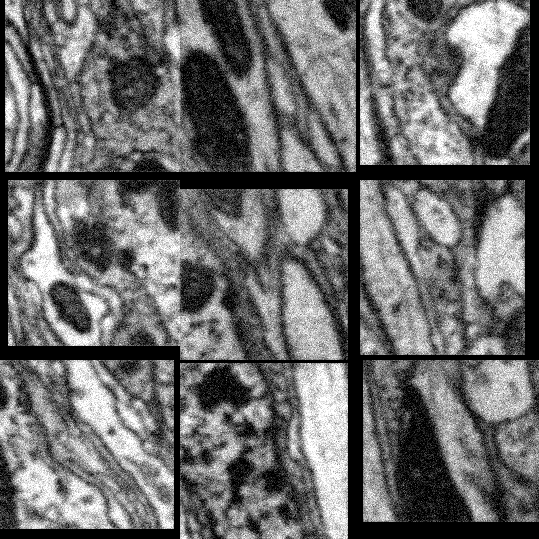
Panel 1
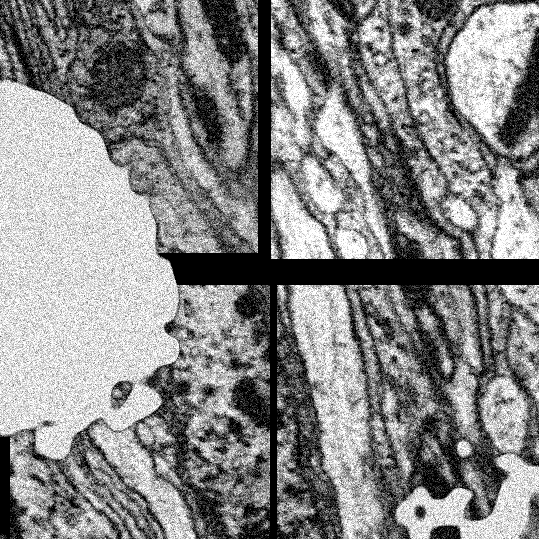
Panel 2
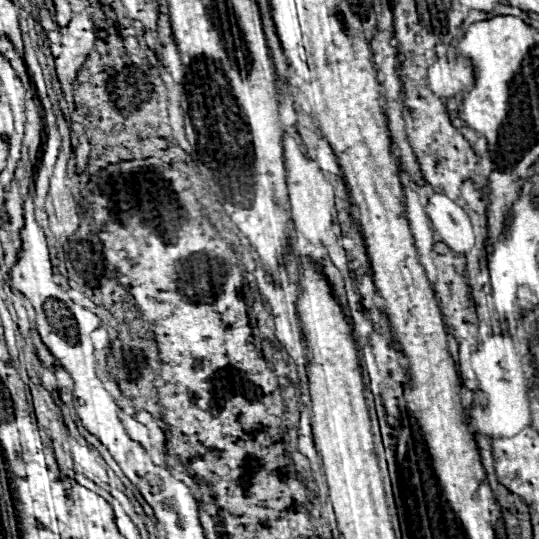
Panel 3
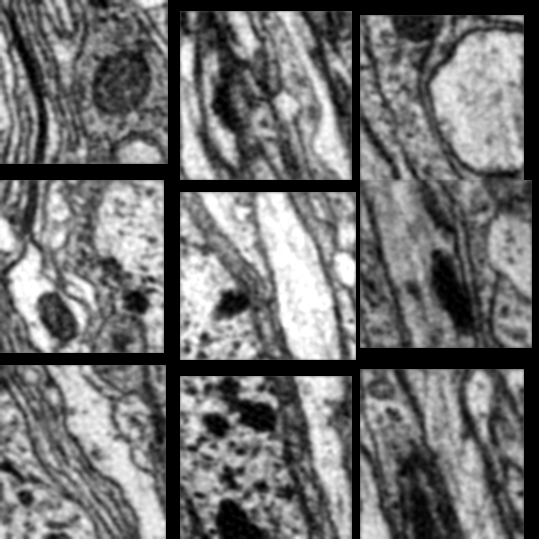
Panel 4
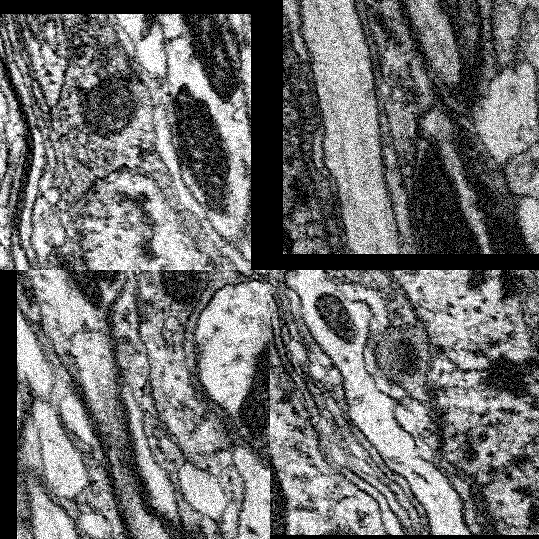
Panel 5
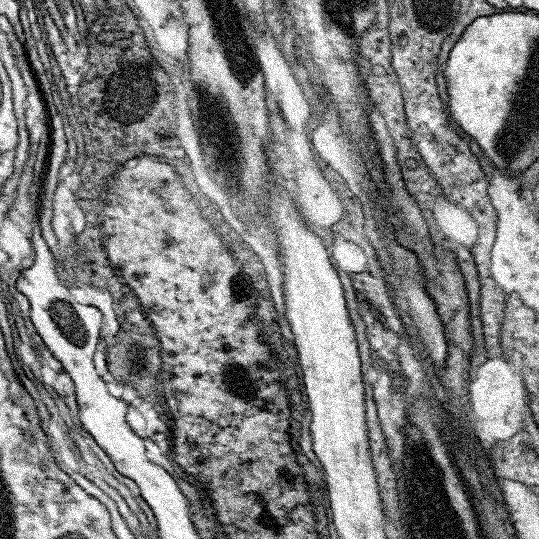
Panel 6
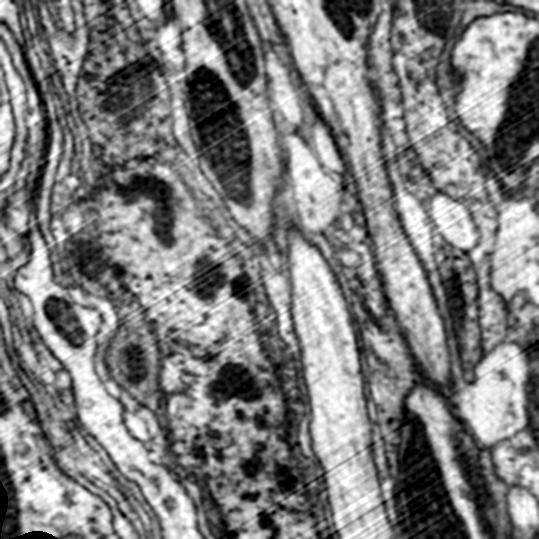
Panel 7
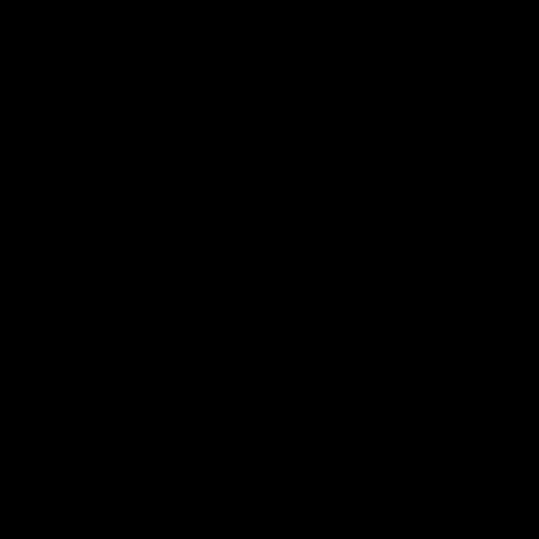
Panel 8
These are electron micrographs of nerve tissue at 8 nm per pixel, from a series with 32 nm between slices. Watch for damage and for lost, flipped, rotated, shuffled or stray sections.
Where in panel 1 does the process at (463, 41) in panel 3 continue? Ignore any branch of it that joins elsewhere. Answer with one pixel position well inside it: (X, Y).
(522, 75)

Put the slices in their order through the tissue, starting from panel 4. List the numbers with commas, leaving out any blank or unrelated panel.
4, 2, 6, 5, 7, 1, 3

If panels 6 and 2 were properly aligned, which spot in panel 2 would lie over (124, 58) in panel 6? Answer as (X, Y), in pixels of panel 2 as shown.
(112, 41)

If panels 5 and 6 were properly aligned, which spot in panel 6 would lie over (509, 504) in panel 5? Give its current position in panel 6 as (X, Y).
(240, 508)

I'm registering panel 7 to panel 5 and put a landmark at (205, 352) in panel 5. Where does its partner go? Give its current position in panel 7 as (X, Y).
(458, 83)

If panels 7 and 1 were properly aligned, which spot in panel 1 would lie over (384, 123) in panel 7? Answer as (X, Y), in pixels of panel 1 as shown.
(375, 108)

